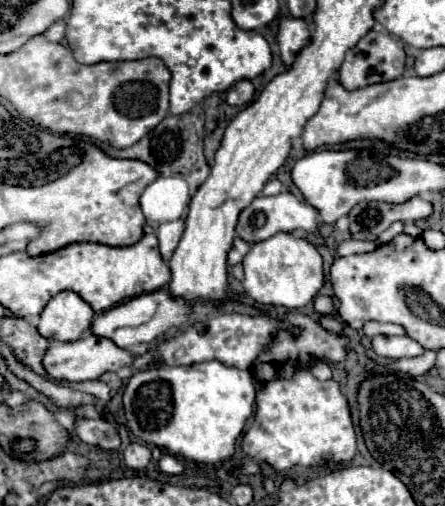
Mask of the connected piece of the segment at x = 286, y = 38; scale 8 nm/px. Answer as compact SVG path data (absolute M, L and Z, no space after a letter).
M282 18L278 32L278 46L286 66L292 66L298 52L310 44L308 24L300 18Z

